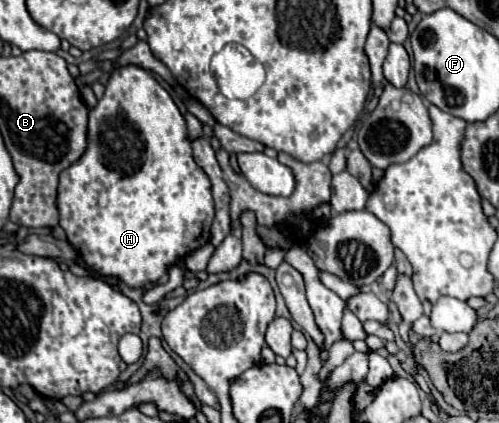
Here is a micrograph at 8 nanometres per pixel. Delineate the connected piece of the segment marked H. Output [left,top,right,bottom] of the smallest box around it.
[58,64,214,288]

